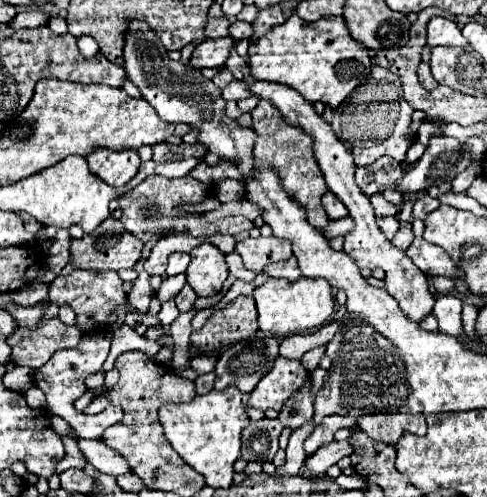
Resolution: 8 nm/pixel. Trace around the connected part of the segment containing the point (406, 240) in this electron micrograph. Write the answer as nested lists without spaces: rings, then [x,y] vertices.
[[[403,221],[403,223],[399,223],[399,231],[397,231],[397,235],[391,239],[391,243],[393,243],[397,249],[401,249],[401,251],[407,251],[407,247],[411,245],[411,241],[413,241],[411,223],[409,223],[409,221]]]

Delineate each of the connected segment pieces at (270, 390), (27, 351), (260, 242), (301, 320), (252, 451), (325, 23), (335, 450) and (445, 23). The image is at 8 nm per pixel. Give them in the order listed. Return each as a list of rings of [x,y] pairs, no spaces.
[[[277,357],[273,369],[249,395],[247,405],[263,411],[265,409],[281,411],[285,401],[293,397],[293,393],[299,391],[307,381],[309,381],[309,371],[301,365],[301,361]]]
[[[57,317],[41,319],[37,329],[25,333],[17,345],[11,347],[11,361],[21,367],[39,369],[59,349],[77,347],[83,333],[77,327],[63,325]]]
[[[247,237],[237,243],[237,253],[243,257],[243,265],[253,273],[263,273],[263,267],[275,261],[287,261],[293,251],[287,239],[279,237]]]
[[[269,279],[253,291],[253,299],[259,311],[259,329],[281,335],[319,329],[331,319],[335,309],[331,285],[325,279],[297,279],[293,283],[287,283],[287,279]]]
[[[261,419],[251,421],[249,427],[243,429],[243,449],[241,457],[245,461],[267,463],[273,461],[275,453],[279,451],[279,435],[281,435],[279,419]]]
[[[295,13],[265,37],[251,41],[247,55],[247,65],[255,79],[283,83],[299,91],[309,103],[321,101],[331,109],[337,109],[345,97],[367,79],[373,65],[369,49],[351,39],[345,19],[327,17],[315,23],[303,23]]]
[[[331,441],[329,445],[323,445],[315,455],[311,455],[305,461],[305,467],[313,471],[315,475],[323,475],[331,465],[335,465],[341,457],[347,457],[353,453],[353,447],[349,441]]]
[[[433,17],[427,25],[427,45],[433,49],[437,45],[443,47],[467,47],[467,39],[461,35],[461,29],[455,21]]]

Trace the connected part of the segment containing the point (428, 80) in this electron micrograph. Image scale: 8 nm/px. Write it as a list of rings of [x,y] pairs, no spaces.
[[[421,63],[421,65],[419,65],[419,69],[417,69],[417,77],[419,77],[419,83],[421,83],[421,87],[423,87],[423,89],[431,91],[431,89],[435,89],[435,87],[437,87],[437,81],[433,79],[431,69],[427,67],[427,63]]]

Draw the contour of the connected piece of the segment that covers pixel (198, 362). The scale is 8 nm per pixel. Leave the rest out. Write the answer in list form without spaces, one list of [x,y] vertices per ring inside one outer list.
[[[197,355],[191,361],[191,367],[201,375],[201,373],[211,373],[215,369],[215,363],[217,363],[215,355]]]

